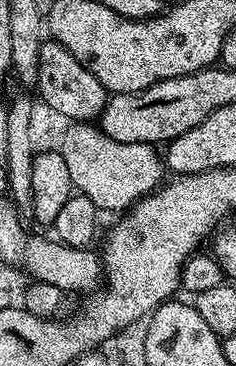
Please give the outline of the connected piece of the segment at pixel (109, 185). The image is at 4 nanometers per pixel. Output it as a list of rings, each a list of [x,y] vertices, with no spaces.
[[[84,122],[70,124],[62,138],[61,152],[64,164],[68,164],[70,185],[78,194],[92,200],[99,211],[126,212],[140,198],[157,190],[164,178],[164,158],[148,142],[124,144],[112,140],[100,128]]]

